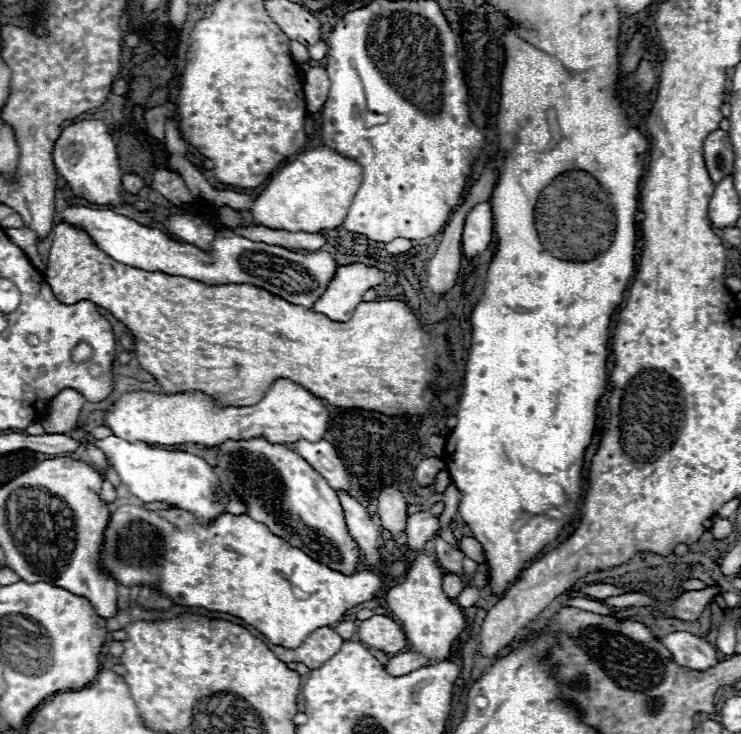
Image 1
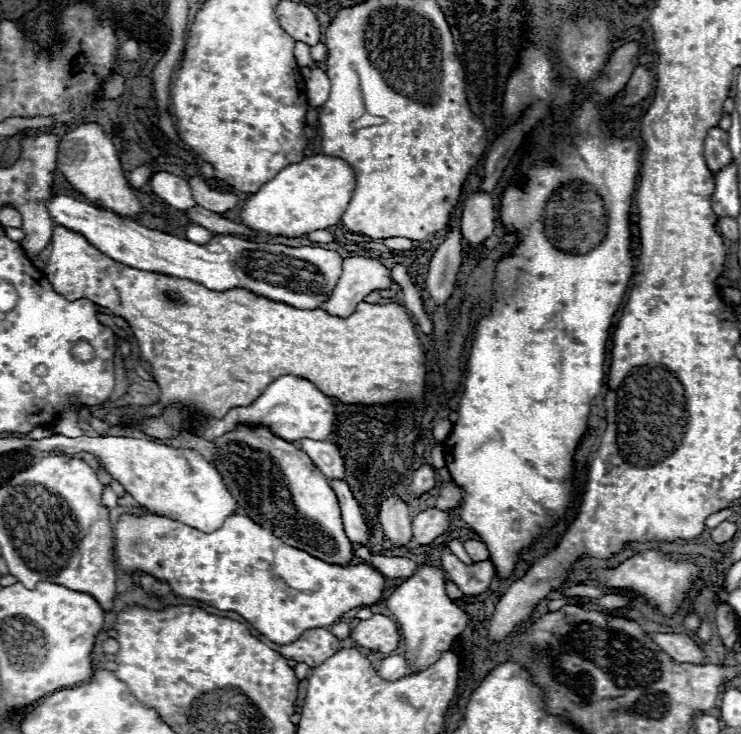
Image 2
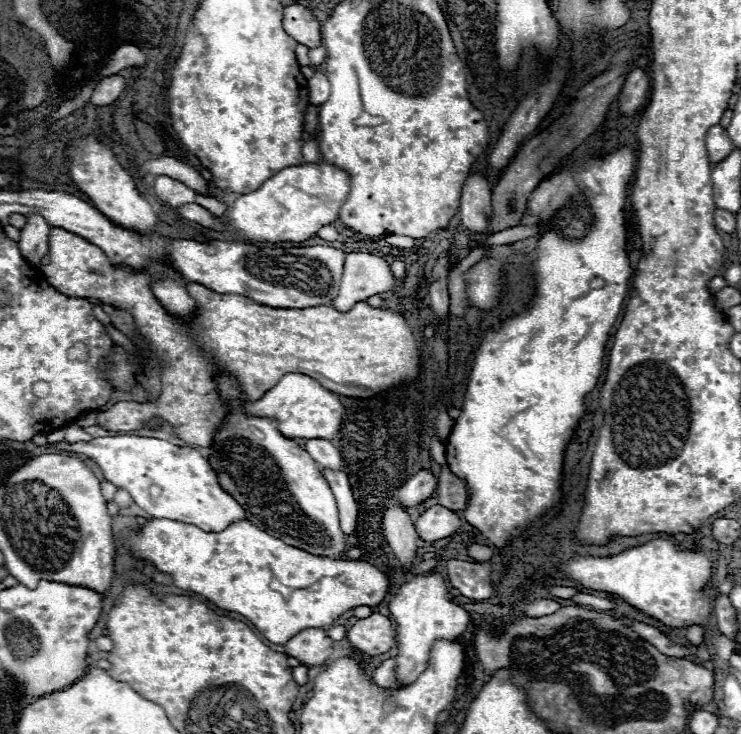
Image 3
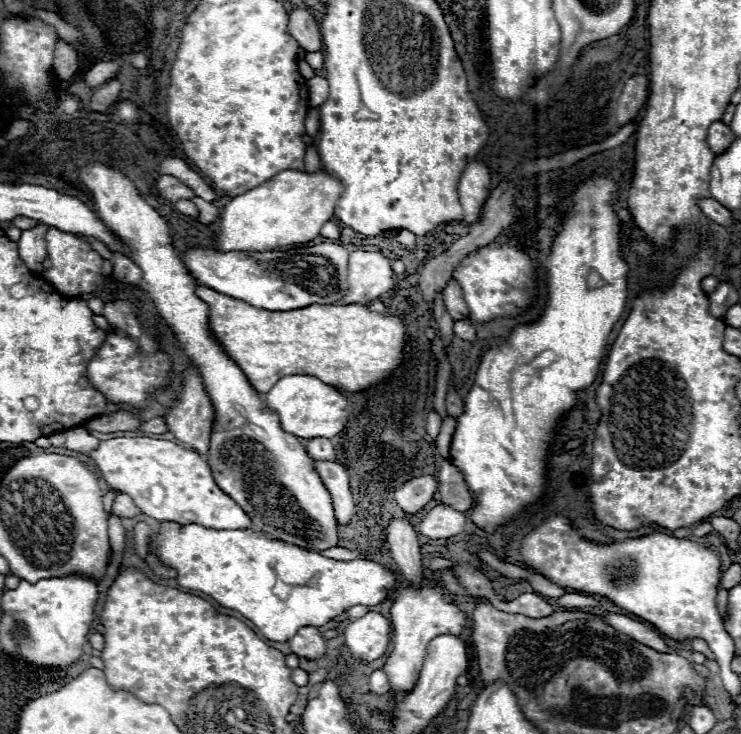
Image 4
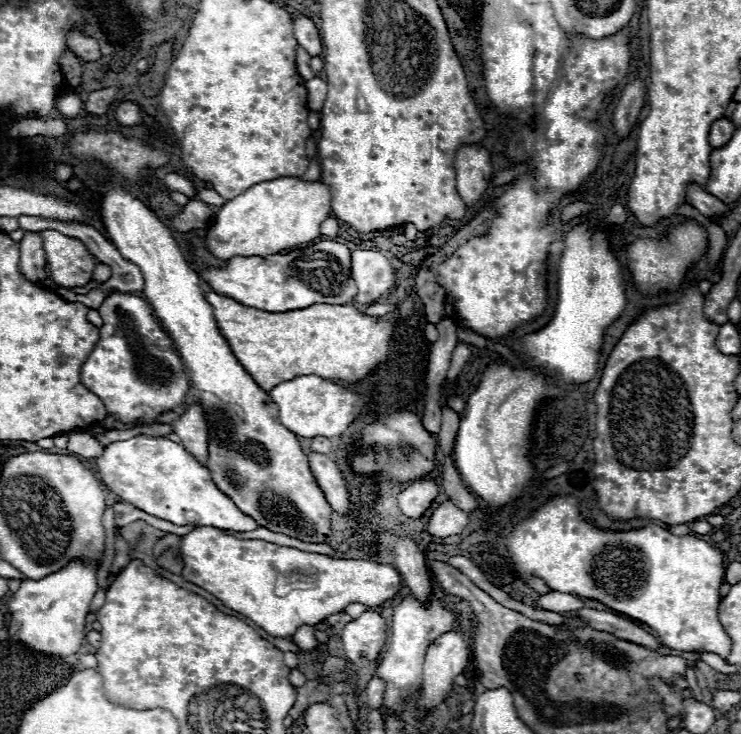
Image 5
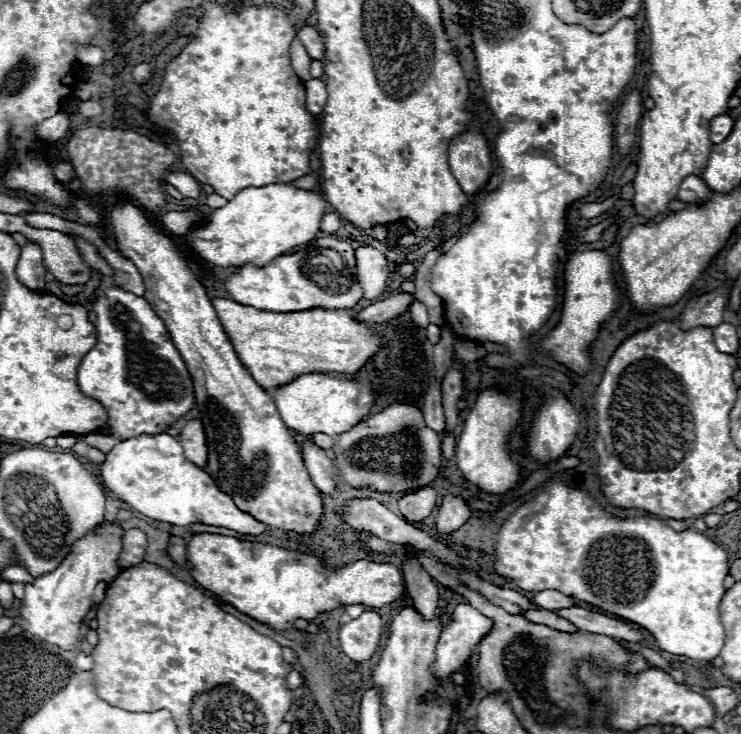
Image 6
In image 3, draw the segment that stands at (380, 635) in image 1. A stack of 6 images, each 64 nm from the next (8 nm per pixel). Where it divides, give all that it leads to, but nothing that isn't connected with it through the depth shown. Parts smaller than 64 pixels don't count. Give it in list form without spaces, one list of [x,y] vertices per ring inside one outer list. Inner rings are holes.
[[[372,614],[364,620],[358,620],[346,634],[346,638],[368,656],[384,654],[396,644],[396,630],[392,620],[382,614]]]

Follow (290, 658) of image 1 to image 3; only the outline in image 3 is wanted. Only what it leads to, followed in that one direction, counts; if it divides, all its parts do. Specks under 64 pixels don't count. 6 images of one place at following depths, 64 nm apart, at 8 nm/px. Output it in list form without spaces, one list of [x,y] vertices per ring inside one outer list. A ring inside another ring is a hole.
[[[306,628],[284,644],[286,656],[292,656],[308,666],[322,666],[330,658],[334,640],[322,628]]]

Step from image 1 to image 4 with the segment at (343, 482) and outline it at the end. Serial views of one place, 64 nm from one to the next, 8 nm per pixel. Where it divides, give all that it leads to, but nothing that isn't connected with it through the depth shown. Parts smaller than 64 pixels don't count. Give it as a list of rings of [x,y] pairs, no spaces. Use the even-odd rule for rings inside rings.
[[[312,438],[312,440],[308,440],[306,450],[308,450],[308,454],[310,454],[314,460],[338,462],[336,450],[334,450],[334,446],[332,446],[332,442],[330,442],[328,438]]]

